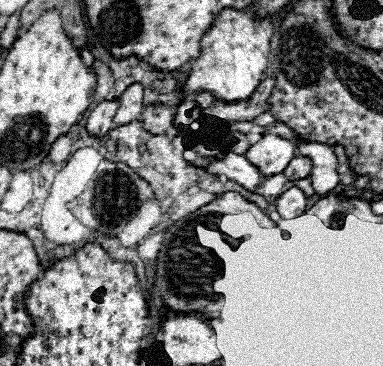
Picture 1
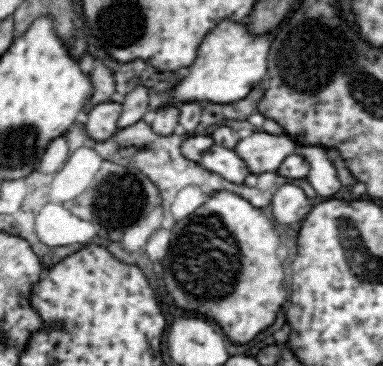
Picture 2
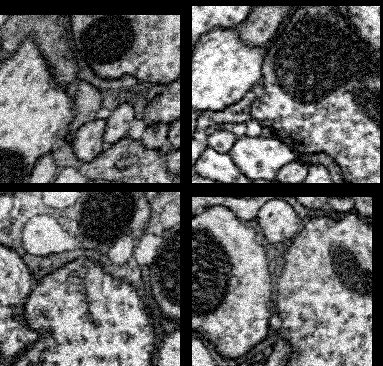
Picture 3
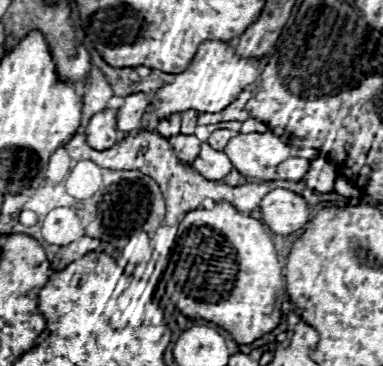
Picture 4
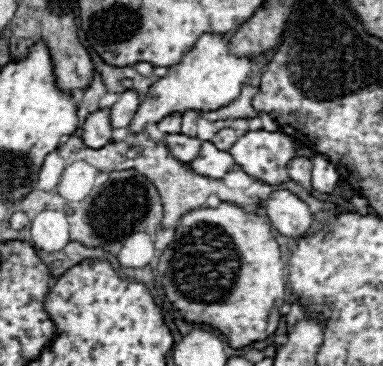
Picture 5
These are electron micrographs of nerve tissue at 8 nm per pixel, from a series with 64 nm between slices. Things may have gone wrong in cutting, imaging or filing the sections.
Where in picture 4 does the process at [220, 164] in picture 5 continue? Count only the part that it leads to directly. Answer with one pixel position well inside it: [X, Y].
[213, 165]

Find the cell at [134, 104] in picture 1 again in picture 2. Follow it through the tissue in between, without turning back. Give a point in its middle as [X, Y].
[135, 105]

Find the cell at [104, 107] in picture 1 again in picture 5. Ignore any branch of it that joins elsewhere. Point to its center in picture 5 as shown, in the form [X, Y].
[97, 132]

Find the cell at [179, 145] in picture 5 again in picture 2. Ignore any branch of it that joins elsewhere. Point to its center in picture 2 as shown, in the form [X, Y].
[192, 149]

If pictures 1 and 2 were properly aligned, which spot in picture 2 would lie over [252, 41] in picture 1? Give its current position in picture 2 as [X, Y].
[252, 49]

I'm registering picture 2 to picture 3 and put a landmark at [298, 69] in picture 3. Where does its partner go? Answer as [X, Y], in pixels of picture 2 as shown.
[302, 64]

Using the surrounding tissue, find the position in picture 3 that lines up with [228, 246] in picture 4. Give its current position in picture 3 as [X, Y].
[220, 256]

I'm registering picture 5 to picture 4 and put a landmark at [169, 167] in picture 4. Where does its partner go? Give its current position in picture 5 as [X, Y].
[168, 165]

